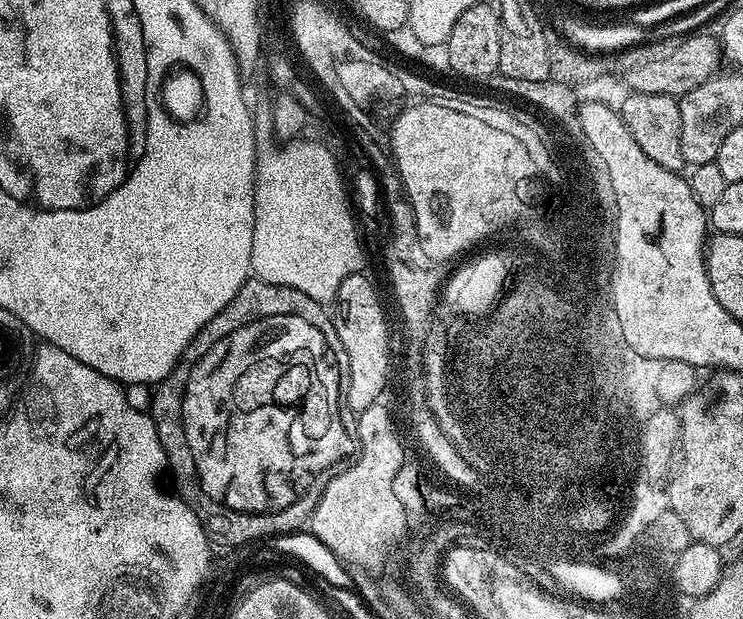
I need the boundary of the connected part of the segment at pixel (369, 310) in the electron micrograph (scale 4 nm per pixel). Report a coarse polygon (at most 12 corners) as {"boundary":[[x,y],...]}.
{"boundary":[[347,276],[334,297],[350,362],[346,408],[365,410],[389,381],[390,322],[373,277]]}

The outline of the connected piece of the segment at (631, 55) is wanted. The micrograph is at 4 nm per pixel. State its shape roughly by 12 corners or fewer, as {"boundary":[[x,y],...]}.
{"boundary":[[691,34],[622,52],[642,94],[681,97],[721,71],[717,37]]}

